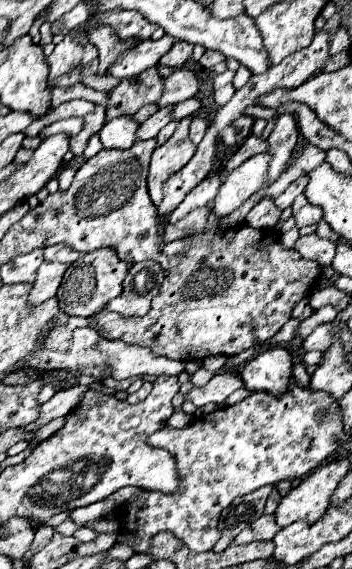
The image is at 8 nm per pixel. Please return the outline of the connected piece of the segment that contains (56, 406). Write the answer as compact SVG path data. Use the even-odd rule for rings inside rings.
M74 386L70 390L60 390L56 392L48 402L42 404L42 410L44 414L40 414L40 418L26 426L26 430L32 430L32 428L38 428L38 426L44 426L48 424L52 418L56 416L66 416L68 412L72 412L72 408L76 408L76 404L80 402L80 396L84 396L84 392L88 392L90 386Z

